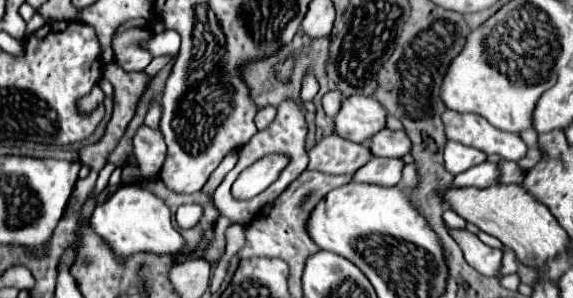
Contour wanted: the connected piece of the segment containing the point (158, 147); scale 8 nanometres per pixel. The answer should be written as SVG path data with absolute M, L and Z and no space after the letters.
M142 125L134 137L134 155L138 159L142 177L146 179L158 177L162 163L166 159L166 143L162 133Z

